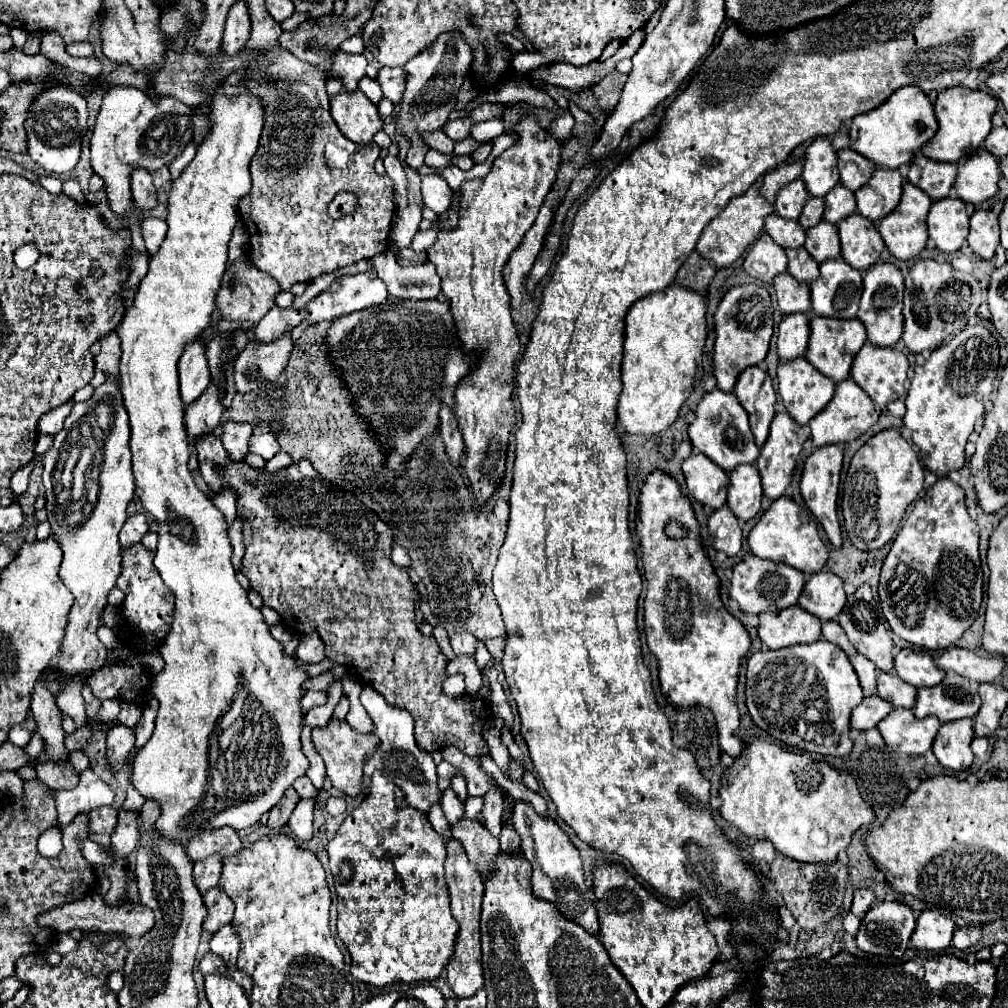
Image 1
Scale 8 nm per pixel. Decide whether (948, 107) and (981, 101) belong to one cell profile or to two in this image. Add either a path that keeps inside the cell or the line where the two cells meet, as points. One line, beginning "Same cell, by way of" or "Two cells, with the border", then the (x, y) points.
Same cell, by way of (959, 118)

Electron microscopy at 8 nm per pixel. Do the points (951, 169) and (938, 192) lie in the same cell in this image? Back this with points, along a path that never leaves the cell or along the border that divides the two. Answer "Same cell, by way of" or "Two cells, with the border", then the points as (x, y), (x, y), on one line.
Same cell, by way of (943, 187)

